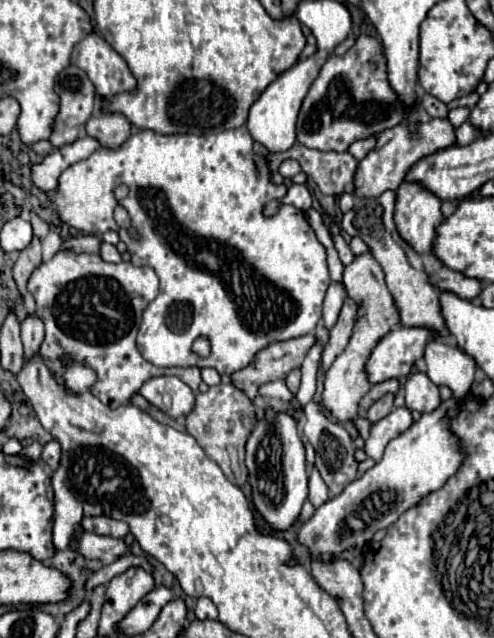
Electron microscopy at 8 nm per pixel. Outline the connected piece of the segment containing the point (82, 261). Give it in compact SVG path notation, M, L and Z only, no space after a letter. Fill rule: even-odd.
M62 249L58 251L50 261L38 265L34 273L28 279L28 291L36 299L36 315L44 321L46 325L46 337L40 347L42 357L48 361L48 367L60 375L62 373L62 363L60 355L70 353L76 361L82 361L96 369L98 381L92 387L92 393L108 407L120 407L130 401L134 393L142 387L142 383L150 377L156 375L176 375L180 377L194 393L198 391L200 385L200 369L198 367L172 367L172 369L160 369L144 357L140 357L140 351L136 349L136 333L140 329L142 313L148 307L148 301L154 301L158 293L158 277L154 269L150 267L134 267L132 263L106 263L102 261L100 255L92 253L76 253L72 249Z

